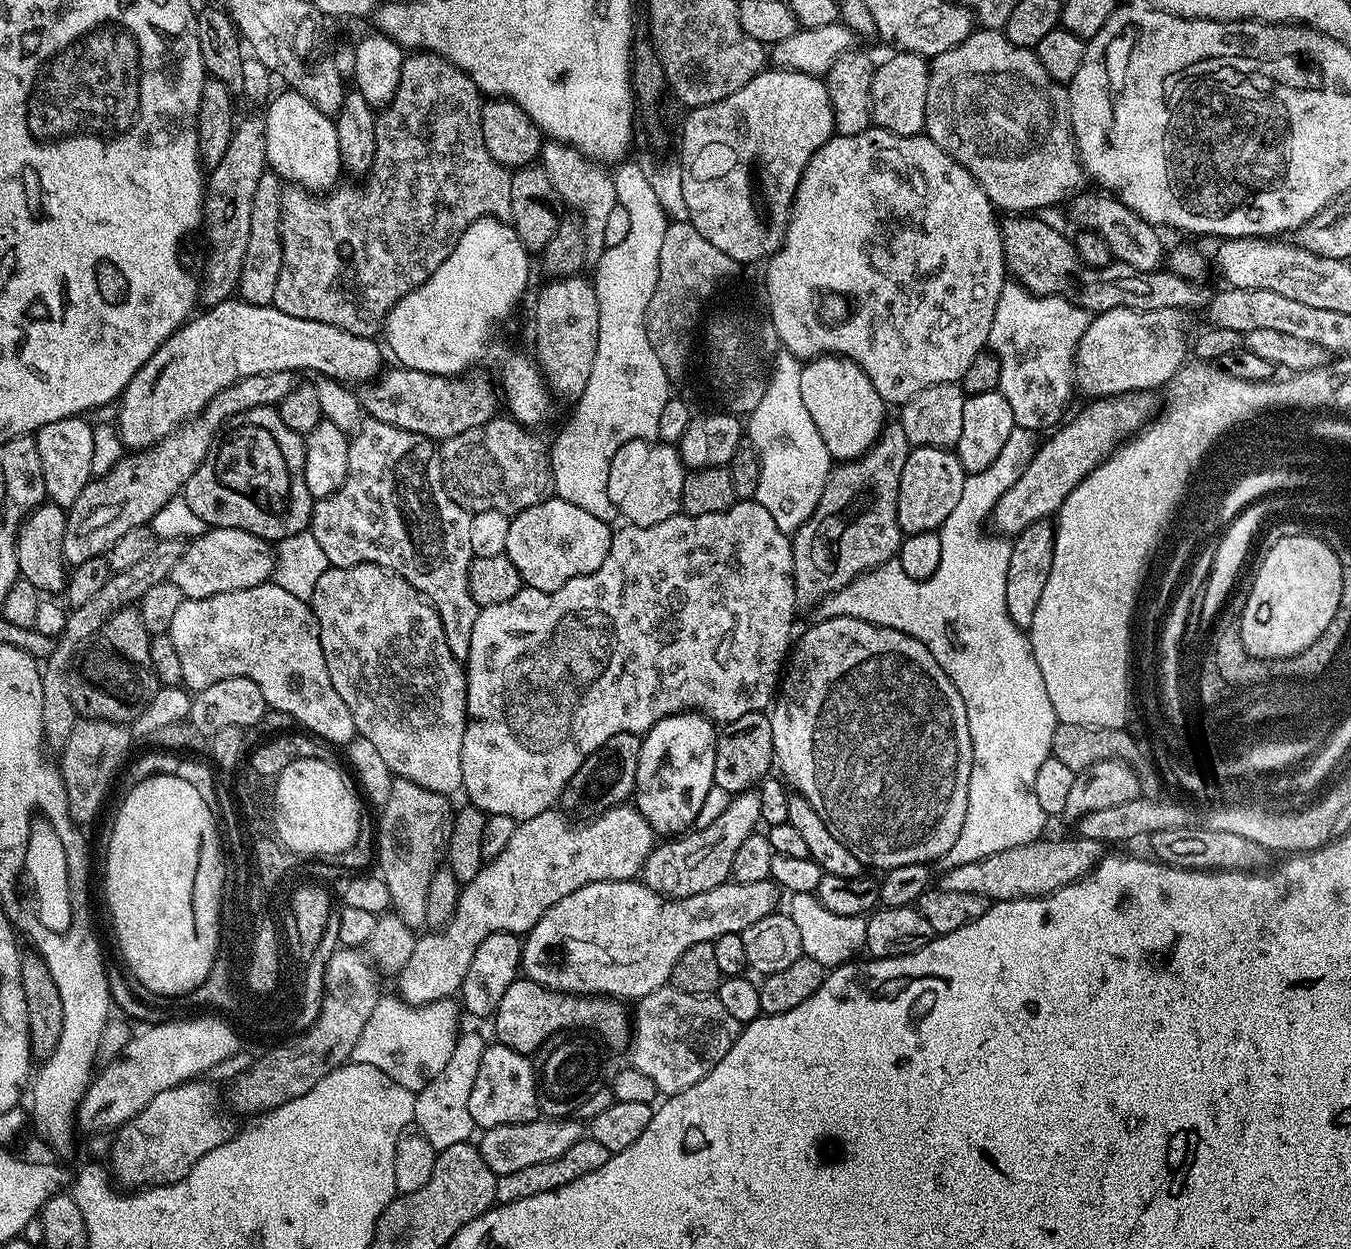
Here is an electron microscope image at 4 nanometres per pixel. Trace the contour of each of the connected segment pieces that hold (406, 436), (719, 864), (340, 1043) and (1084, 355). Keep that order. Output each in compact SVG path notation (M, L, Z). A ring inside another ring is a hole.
M368 418L349 439L346 482L325 500L313 503L310 530L314 538L318 538L318 546L322 546L331 567L376 564L410 582L438 613L450 650L457 660L464 662L470 650L474 618L478 618L481 609L468 589L468 575L474 559L470 546L472 517L473 513L458 506L458 502L446 494L440 450L433 441L422 434L398 430L398 426L386 426L386 422Z
M749 790L733 795L726 810L718 814L718 818L710 822L710 826L697 827L657 843L644 863L643 884L669 900L681 900L729 883L738 846L742 846L742 842L746 842L746 838L757 831L760 823L759 791Z
M343 946L337 949L322 972L323 1000L315 1022L295 1038L280 1042L277 1048L258 1057L248 1072L233 1082L232 1100L242 1111L263 1114L294 1098L302 1098L331 1071L351 1061L354 1046L370 1014L374 1014L382 989L376 981L377 969L361 949Z
M1181 309L1150 310L1106 310L1093 315L1089 328L1082 334L1077 344L1075 356L1074 384L1084 391L1088 398L1107 398L1122 396L1125 392L1148 392L1152 388L1160 388L1169 383L1180 371L1186 357L1186 332L1184 336L1184 316Z

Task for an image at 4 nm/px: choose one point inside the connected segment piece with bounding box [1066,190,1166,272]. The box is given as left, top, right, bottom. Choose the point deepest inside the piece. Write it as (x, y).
(1133, 241)

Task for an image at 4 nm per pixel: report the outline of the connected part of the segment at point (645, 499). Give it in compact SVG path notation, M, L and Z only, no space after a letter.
M631 440L616 451L610 462L608 493L617 513L629 524L645 528L681 511L682 482L686 469L673 445L651 440Z

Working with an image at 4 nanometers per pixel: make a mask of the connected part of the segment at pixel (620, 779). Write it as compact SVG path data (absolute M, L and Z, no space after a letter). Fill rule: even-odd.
M614 734L614 738L594 750L594 754L590 754L586 762L578 766L574 778L570 778L565 786L559 803L565 804L565 809L584 807L588 814L599 814L607 808L615 808L618 804L631 801L636 791L640 741L641 737L634 734Z

